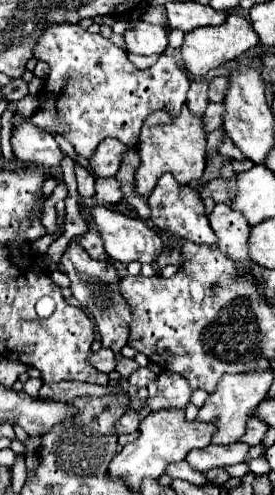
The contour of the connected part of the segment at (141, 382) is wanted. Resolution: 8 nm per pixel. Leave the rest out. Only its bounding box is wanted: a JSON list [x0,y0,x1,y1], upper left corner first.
[129,367,157,387]

